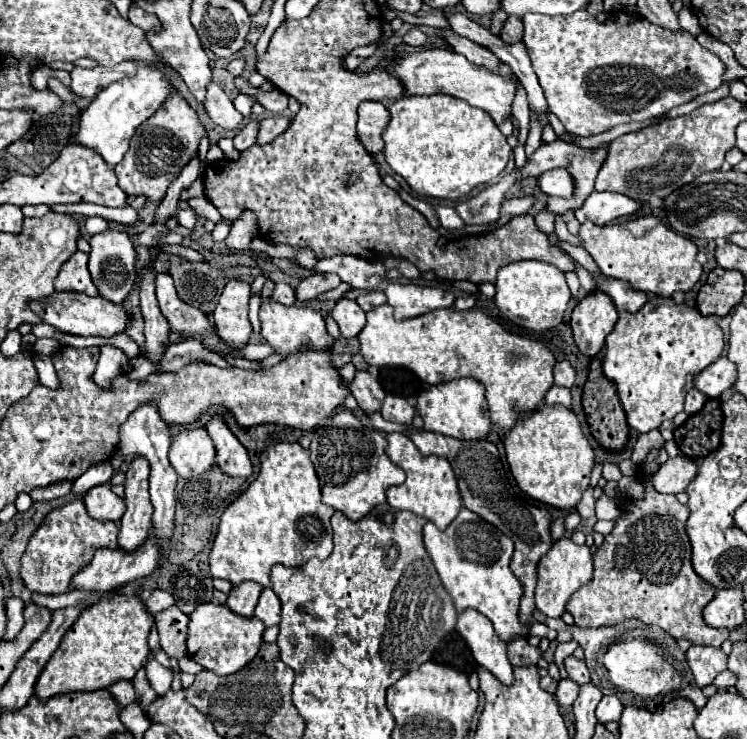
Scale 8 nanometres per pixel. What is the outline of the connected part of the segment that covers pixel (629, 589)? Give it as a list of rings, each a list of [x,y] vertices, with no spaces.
[[[651,451],[645,459],[645,499],[643,501],[627,501],[623,507],[623,517],[617,519],[615,529],[605,537],[603,545],[593,553],[593,579],[579,587],[565,611],[569,611],[575,619],[575,627],[605,627],[617,625],[627,619],[639,619],[647,625],[657,625],[665,633],[675,639],[689,639],[695,645],[711,645],[721,647],[721,643],[729,637],[729,631],[717,631],[703,621],[703,609],[715,597],[717,589],[703,581],[693,565],[691,565],[691,543],[685,533],[685,521],[689,517],[687,505],[681,505],[673,495],[661,495],[651,491],[651,475],[657,471],[655,463],[657,451]]]

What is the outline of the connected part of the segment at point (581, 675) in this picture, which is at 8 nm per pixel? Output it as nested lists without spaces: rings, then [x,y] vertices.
[[[567,657],[565,659],[565,671],[569,675],[569,679],[573,679],[575,683],[579,685],[585,685],[591,681],[591,675],[589,675],[589,669],[585,665],[585,661],[581,659],[575,659],[575,657]]]

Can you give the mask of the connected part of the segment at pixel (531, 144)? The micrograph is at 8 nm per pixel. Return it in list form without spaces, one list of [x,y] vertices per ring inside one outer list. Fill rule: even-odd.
[[[533,115],[533,119],[531,119],[531,129],[529,129],[529,137],[527,137],[527,143],[525,143],[525,151],[527,151],[527,155],[531,155],[535,149],[539,149],[541,147],[541,125],[537,123],[537,119],[535,119],[535,115]]]

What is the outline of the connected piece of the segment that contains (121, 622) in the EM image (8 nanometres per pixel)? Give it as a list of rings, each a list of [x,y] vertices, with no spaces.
[[[115,595],[103,597],[99,603],[81,611],[79,619],[71,625],[71,629],[63,635],[61,645],[51,655],[45,665],[45,671],[39,675],[35,683],[35,697],[39,701],[47,701],[59,693],[73,693],[73,691],[97,691],[107,689],[117,681],[133,681],[135,673],[145,665],[149,659],[149,645],[147,635],[153,627],[153,615],[147,613],[145,605],[137,595]]]

